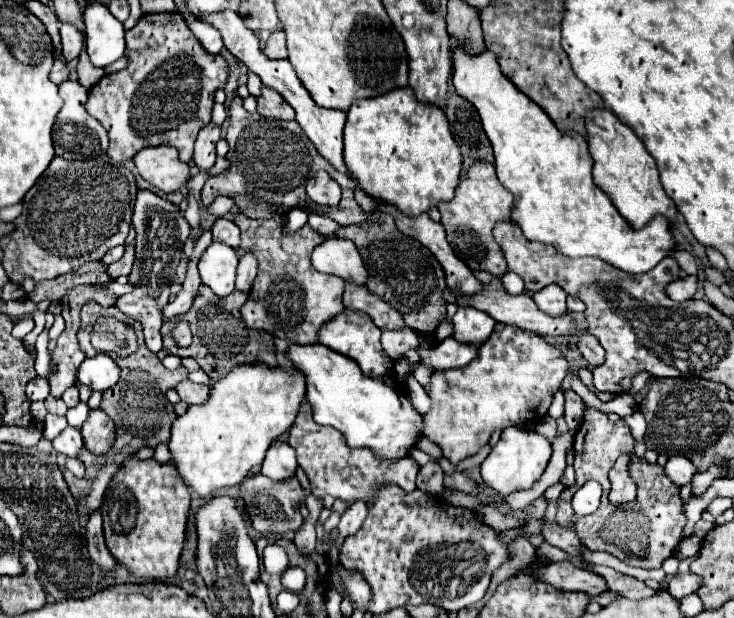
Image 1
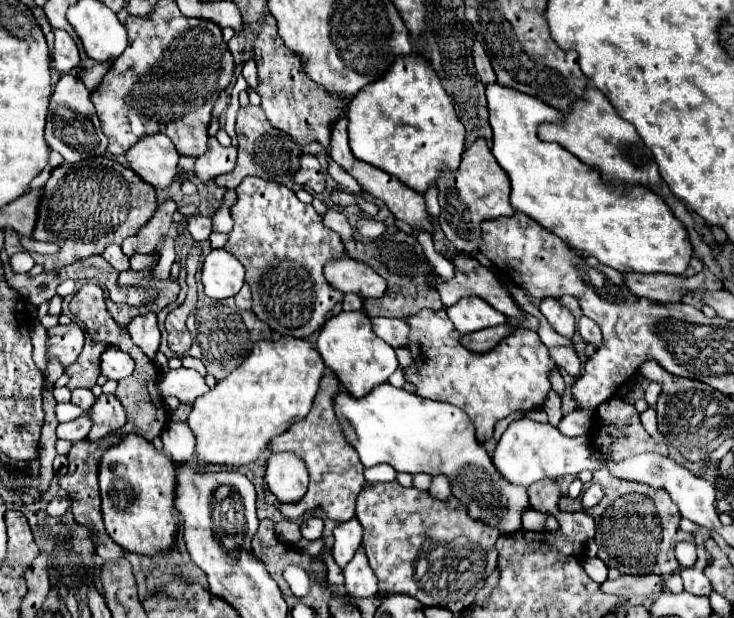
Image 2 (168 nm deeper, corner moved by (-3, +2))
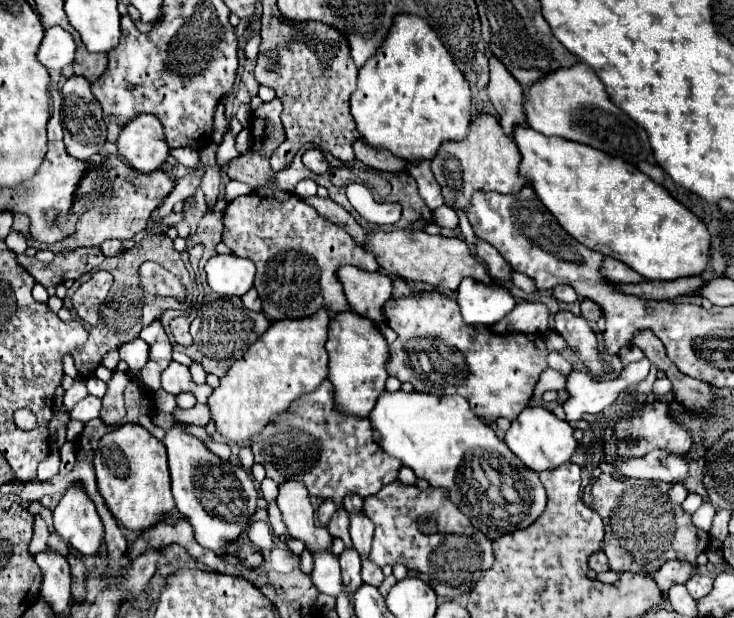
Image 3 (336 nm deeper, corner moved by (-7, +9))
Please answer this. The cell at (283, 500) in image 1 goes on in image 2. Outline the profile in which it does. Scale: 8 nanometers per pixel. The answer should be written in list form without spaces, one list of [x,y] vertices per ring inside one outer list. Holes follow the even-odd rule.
[[[306,518],[304,522],[302,522],[302,536],[306,538],[306,540],[316,540],[316,538],[320,538],[322,536],[322,520],[320,518]]]

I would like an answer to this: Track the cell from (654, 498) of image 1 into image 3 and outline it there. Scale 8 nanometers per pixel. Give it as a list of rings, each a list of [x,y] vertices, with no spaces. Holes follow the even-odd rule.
[[[602,473],[592,485],[592,509],[604,521],[602,551],[608,557],[610,569],[632,573],[654,573],[668,559],[696,561],[698,553],[706,551],[710,535],[692,523],[692,515],[682,509],[688,491],[680,483],[648,483],[638,479],[616,481]]]

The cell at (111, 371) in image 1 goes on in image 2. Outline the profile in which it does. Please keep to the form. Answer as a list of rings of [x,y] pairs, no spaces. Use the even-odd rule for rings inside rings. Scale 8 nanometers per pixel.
[[[108,348],[102,358],[100,358],[100,374],[106,376],[108,380],[124,380],[134,372],[134,360],[116,348]]]

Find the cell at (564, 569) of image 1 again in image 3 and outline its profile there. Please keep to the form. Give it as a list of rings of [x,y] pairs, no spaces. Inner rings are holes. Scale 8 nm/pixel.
[[[672,559],[672,561],[666,561],[666,563],[654,573],[654,579],[658,581],[658,587],[666,593],[672,585],[676,585],[676,583],[686,583],[694,573],[696,573],[696,563]]]

